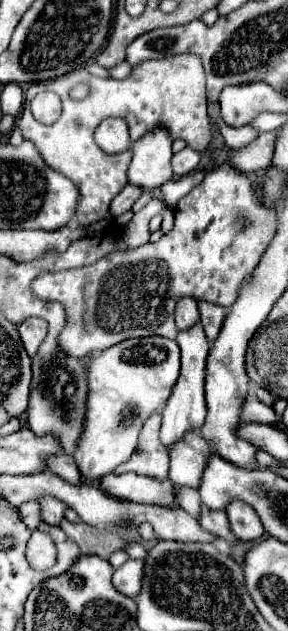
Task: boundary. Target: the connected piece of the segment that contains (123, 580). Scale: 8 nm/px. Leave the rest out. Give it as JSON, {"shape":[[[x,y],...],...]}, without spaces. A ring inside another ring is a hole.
{"shape":[[[127,559],[119,569],[113,573],[113,585],[119,593],[133,597],[141,589],[141,577],[143,577],[143,561],[141,559]]]}

